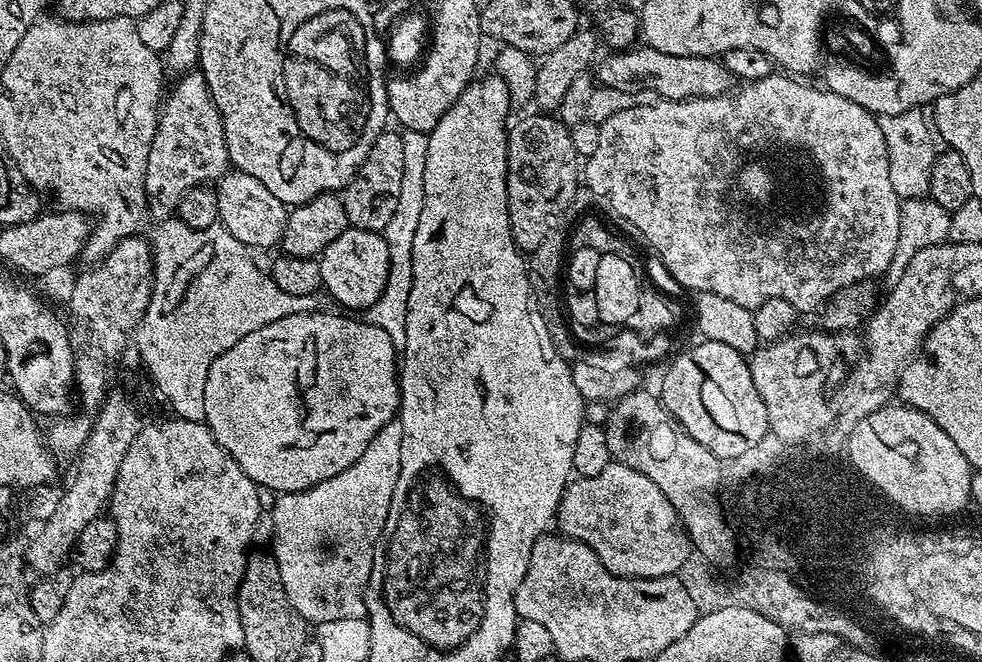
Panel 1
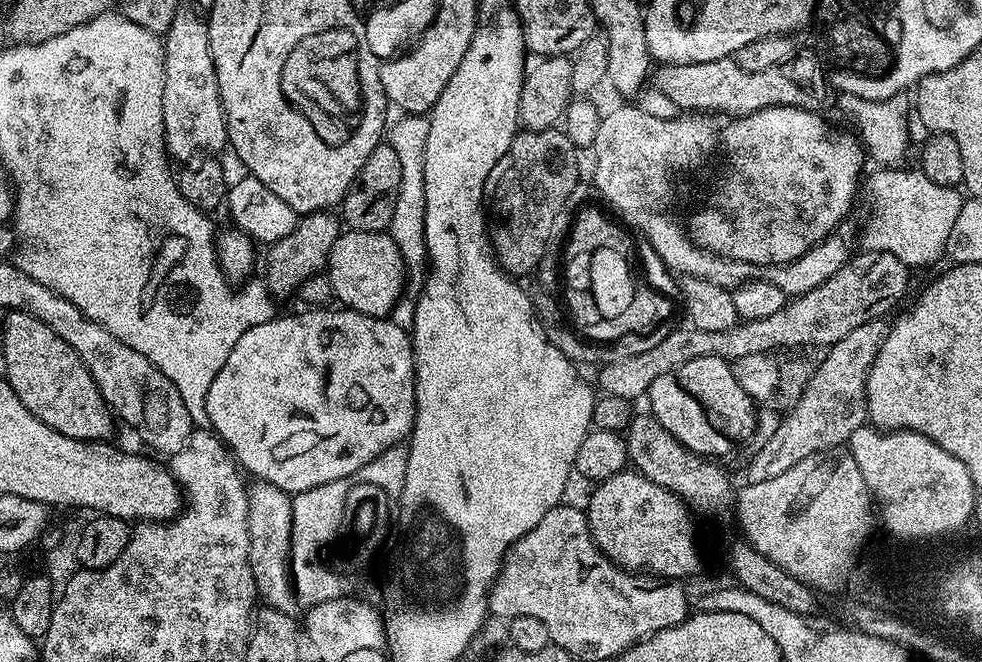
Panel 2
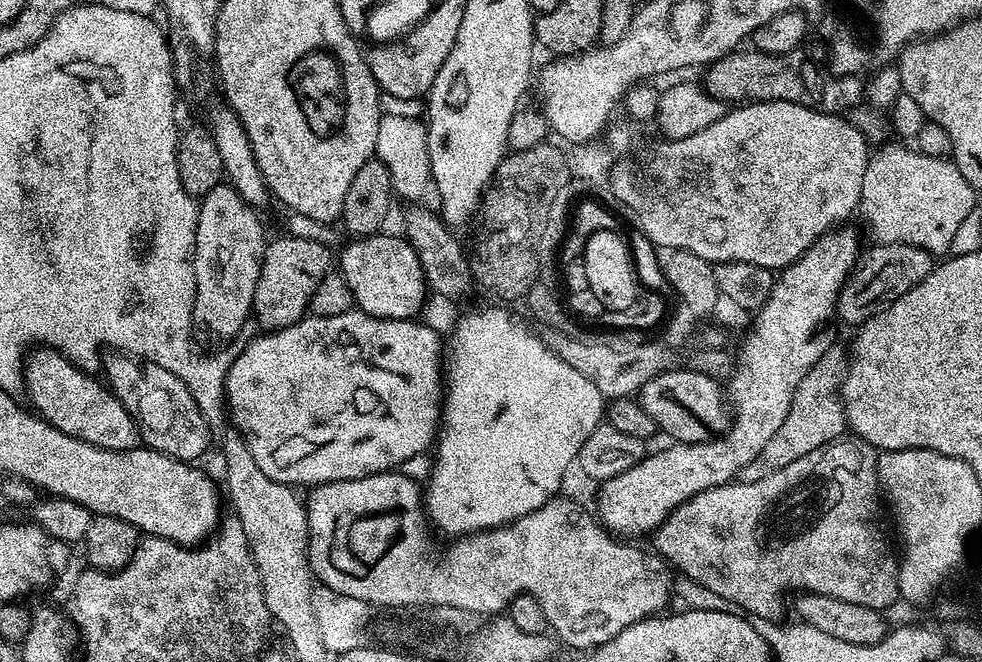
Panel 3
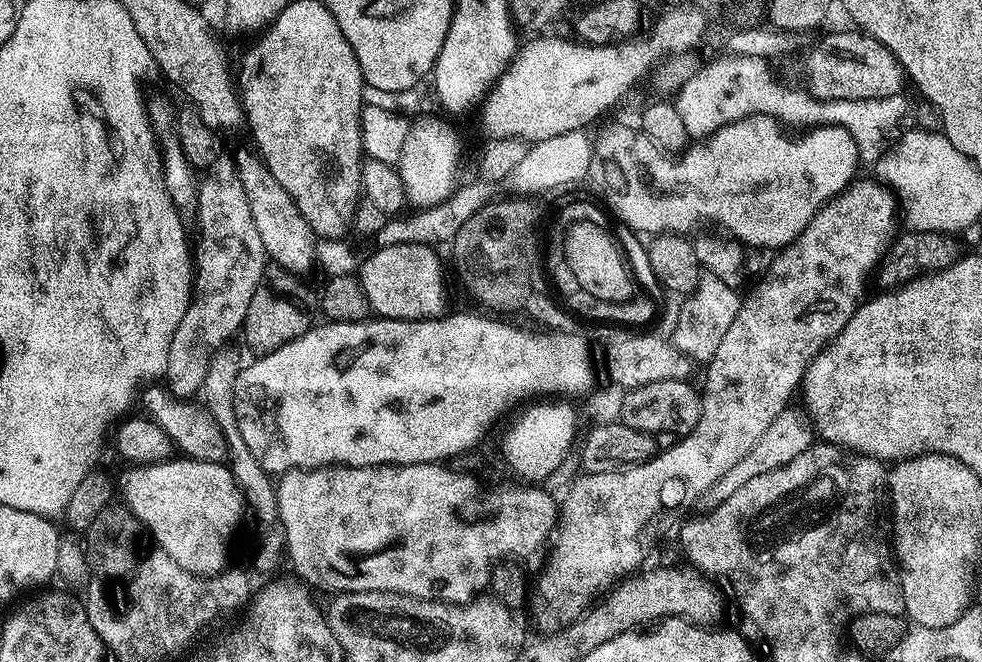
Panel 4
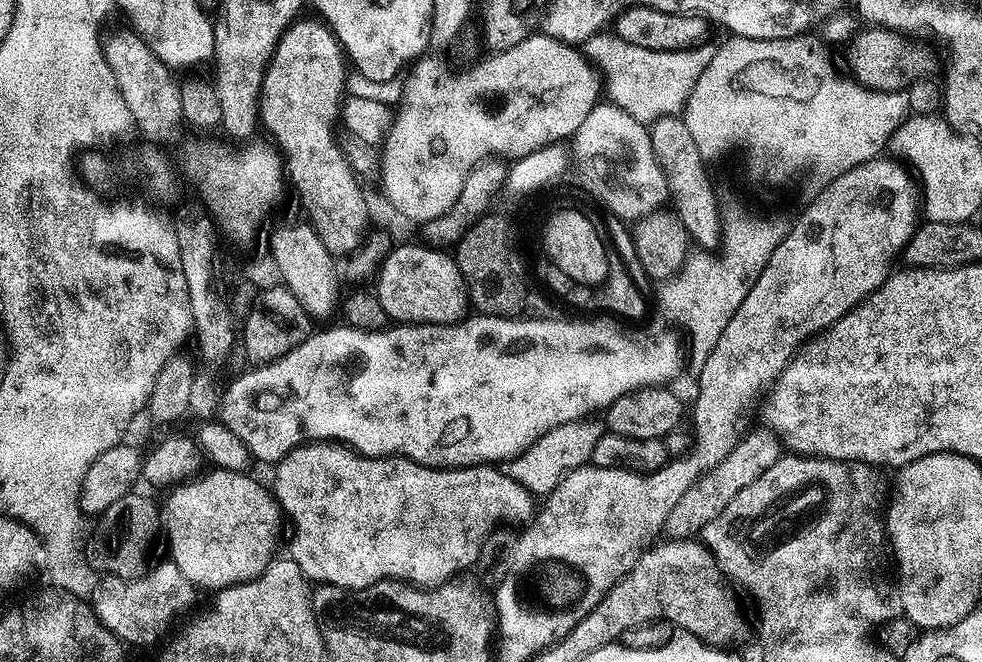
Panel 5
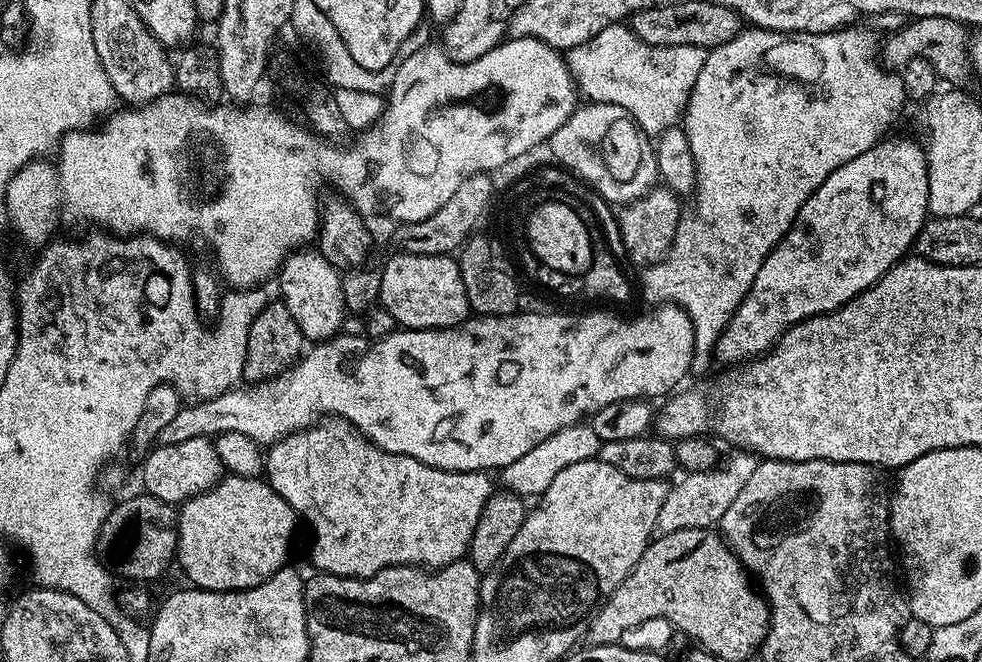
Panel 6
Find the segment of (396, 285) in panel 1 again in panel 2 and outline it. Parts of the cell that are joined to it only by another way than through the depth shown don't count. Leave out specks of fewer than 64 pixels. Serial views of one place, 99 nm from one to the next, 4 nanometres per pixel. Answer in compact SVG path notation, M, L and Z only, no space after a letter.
M404 114L396 125L391 125L387 133L387 143L392 145L394 154L398 154L398 162L402 162L402 186L398 186L398 198L394 202L394 218L390 222L388 232L394 242L400 245L400 253L406 269L406 287L400 300L392 308L390 319L400 328L414 320L412 296L416 296L416 288L424 288L420 283L420 264L429 264L428 250L424 241L424 223L426 222L426 190L424 189L424 147L426 134L430 134L430 122L424 114Z

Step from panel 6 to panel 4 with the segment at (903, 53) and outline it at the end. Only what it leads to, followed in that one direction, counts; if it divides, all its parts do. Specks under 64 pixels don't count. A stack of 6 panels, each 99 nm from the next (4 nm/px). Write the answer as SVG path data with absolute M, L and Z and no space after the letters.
M832 32L824 36L804 56L800 68L804 71L804 84L808 95L816 100L877 100L901 95L903 84L906 84L904 68L894 58L894 54L882 42L868 35L867 32Z

